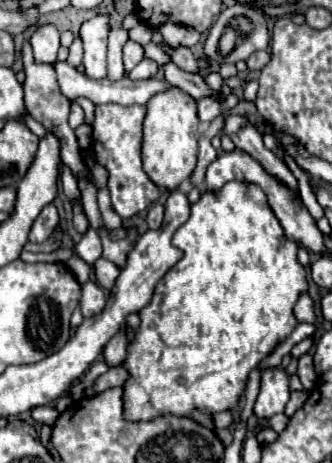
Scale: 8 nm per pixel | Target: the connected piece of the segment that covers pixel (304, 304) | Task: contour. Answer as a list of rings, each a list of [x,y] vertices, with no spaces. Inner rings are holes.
[[[304,293],[296,307],[294,307],[294,317],[298,323],[314,323],[316,315],[314,315],[314,305],[312,305],[312,299],[308,297],[308,293]]]

